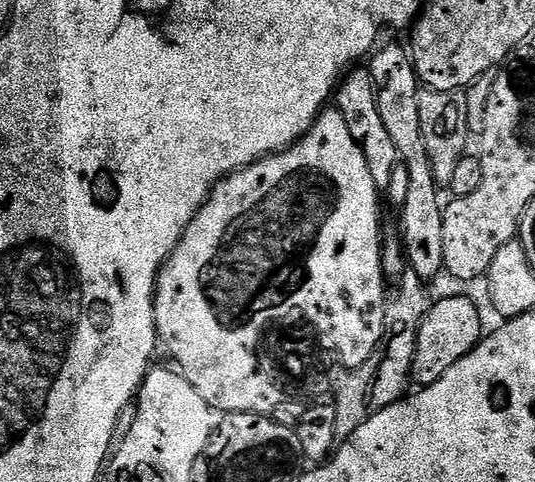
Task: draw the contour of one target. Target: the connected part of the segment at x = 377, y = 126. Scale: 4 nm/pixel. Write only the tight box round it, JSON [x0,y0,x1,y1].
[333,69,400,192]

